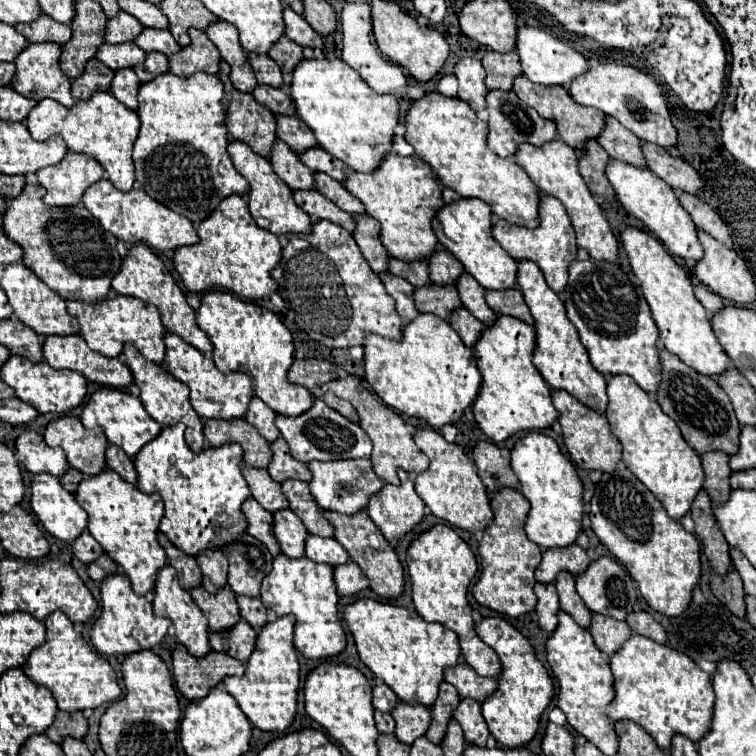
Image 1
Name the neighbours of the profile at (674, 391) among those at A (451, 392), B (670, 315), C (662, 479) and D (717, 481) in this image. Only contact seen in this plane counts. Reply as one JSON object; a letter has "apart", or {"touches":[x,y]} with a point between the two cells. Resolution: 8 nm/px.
{"A":"apart","B":{"touches":[686,364]},"C":{"touches":[677,425]},"D":{"touches":[716,450]}}

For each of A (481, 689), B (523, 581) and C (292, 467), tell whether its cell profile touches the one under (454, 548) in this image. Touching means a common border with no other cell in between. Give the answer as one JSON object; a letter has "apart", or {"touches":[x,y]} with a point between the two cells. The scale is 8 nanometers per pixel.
{"A":{"touches":[477,672]},"B":{"touches":[478,572]},"C":"apart"}

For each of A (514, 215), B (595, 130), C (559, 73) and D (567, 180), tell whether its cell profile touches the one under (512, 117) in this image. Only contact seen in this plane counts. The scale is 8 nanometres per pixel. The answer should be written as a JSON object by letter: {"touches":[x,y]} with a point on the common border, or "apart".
{"A":{"touches":[490,147]},"B":{"touches":[536,112]},"C":"apart","D":{"touches":[534,145]}}

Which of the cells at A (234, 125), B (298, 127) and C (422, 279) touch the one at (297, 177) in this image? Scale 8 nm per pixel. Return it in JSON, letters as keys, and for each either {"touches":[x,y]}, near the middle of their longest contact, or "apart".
{"A":{"touches":[271,149]},"B":{"touches":[289,146]},"C":"apart"}

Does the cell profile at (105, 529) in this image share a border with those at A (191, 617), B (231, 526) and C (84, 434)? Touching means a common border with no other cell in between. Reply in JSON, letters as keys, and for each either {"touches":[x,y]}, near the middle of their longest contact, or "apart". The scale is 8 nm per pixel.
{"A":{"touches":[156,577]},"B":{"touches":[160,498]},"C":{"touches":[95,474]}}

